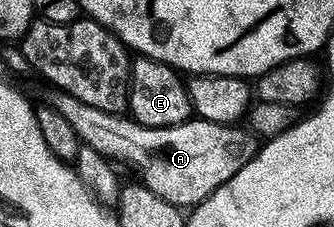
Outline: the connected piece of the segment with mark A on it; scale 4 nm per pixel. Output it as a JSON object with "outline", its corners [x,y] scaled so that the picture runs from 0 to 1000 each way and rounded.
{"outline":[[[150,379],[135,396],[141,401],[141,449],[174,489],[174,511],[189,529],[189,551],[198,564],[228,573],[234,612],[249,639],[275,648],[278,661],[293,665],[299,683],[332,709],[383,705],[404,722],[425,753],[422,806],[434,811],[479,872],[533,903],[548,925],[590,907],[608,881],[620,881],[656,819],[704,775],[772,674],[778,648],[775,604],[725,555],[650,546],[602,520],[572,520],[527,555],[446,564],[407,542],[386,507],[287,485],[287,467],[263,467],[263,449],[240,449],[240,432],[216,432],[216,414],[177,388]]]}

